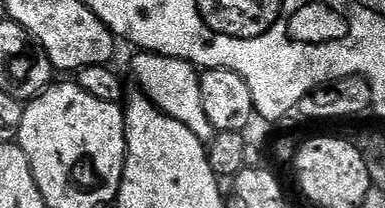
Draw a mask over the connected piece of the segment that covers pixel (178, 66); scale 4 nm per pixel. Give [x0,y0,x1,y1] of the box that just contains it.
[133,52,215,144]

